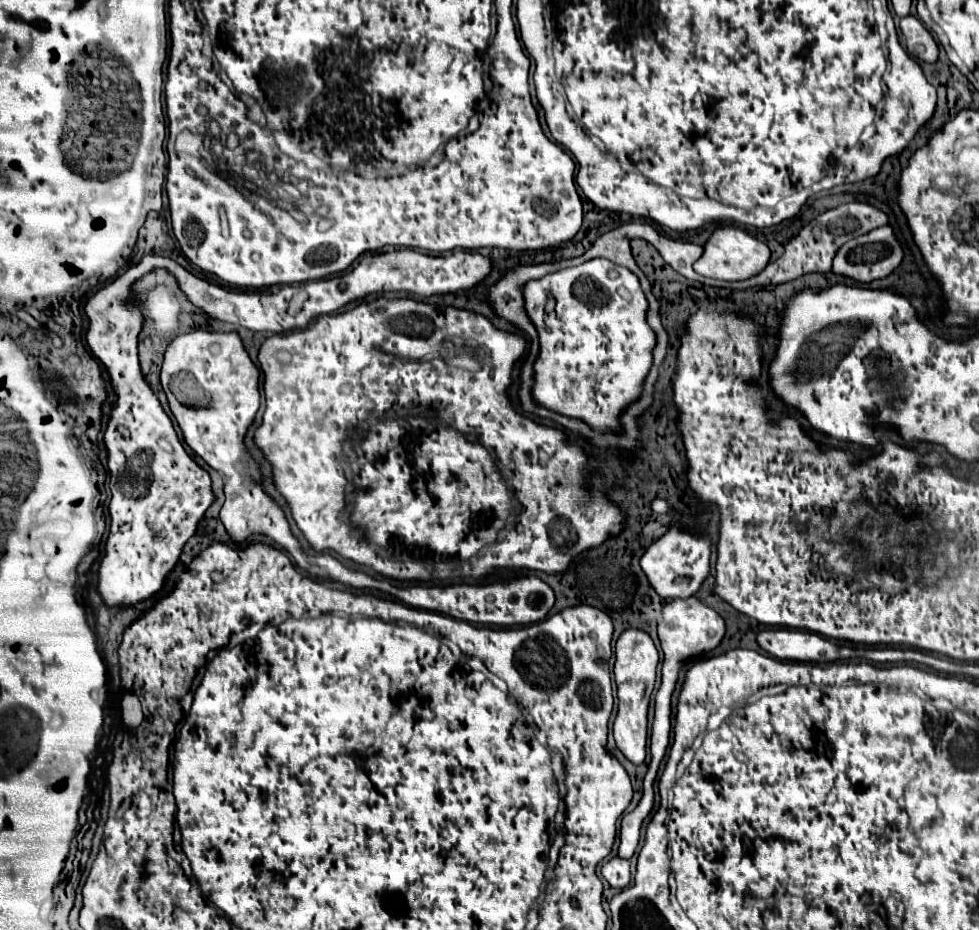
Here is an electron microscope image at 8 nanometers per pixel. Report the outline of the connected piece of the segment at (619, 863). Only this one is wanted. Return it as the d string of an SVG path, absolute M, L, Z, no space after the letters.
M613 857L609 859L603 867L601 867L601 875L609 881L611 887L615 889L625 889L631 881L631 873L629 873L629 861L621 859L621 857Z

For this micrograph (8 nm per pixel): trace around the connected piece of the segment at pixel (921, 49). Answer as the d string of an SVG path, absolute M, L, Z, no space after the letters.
M909 15L909 17L901 19L899 27L901 27L901 33L905 37L905 47L915 59L921 59L927 63L937 61L939 47L935 43L933 35L925 29L925 25L921 25L921 21L917 17Z

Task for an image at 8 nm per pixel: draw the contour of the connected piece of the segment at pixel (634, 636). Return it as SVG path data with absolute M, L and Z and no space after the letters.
M625 629L617 643L615 643L615 683L617 683L617 697L619 697L619 711L613 723L613 737L617 749L635 765L643 763L645 759L645 741L647 741L647 709L651 691L657 677L657 663L659 653L655 649L653 639L639 629Z

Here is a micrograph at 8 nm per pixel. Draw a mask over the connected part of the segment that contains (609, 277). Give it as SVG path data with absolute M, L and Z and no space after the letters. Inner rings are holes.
M591 259L591 261L583 263L583 265L563 269L563 271L559 271L559 273L553 273L549 281L551 281L551 283L547 285L547 291L537 291L537 287L529 289L529 285L537 285L537 281L531 281L531 283L527 283L527 285L523 287L525 310L535 327L537 327L539 337L541 337L541 353L539 353L539 357L537 357L537 361L535 361L533 397L535 397L537 403L545 405L545 407L551 409L551 411L557 411L557 413L563 413L563 415L569 415L569 417L585 419L593 429L599 429L599 431L603 431L603 433L617 431L617 429L619 429L619 425L617 425L617 423L619 423L619 421L617 421L619 413L625 409L625 405L627 405L629 401L635 401L635 399L639 397L639 393L641 393L641 383L643 383L643 379L645 379L645 375L647 375L647 371L649 371L649 367L651 367L651 349L653 349L653 345L655 345L655 335L653 335L651 327L649 327L647 321L645 321L647 301L645 301L645 297L643 297L643 291L641 291L641 287L639 287L639 281L637 281L637 277L635 277L629 269L619 267L617 263L613 263L613 261L609 261L609 259ZM549 297L555 299L555 309L553 309L551 313L545 311Z

